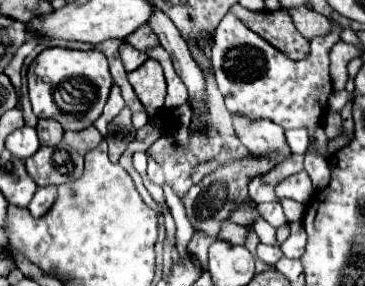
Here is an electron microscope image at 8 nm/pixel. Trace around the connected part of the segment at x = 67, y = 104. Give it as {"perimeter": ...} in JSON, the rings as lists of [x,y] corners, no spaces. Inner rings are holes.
{"perimeter":[[[49,47],[37,55],[27,71],[29,97],[33,113],[39,119],[55,119],[63,129],[87,129],[103,113],[113,79],[109,75],[107,57],[101,51],[75,51],[65,47]]]}

